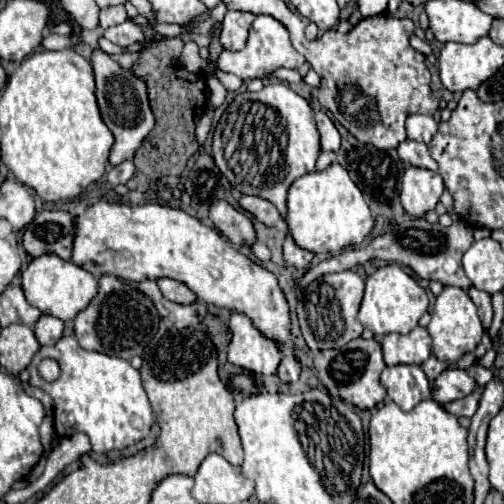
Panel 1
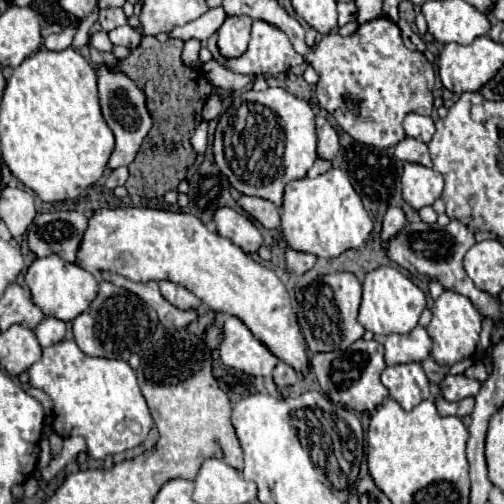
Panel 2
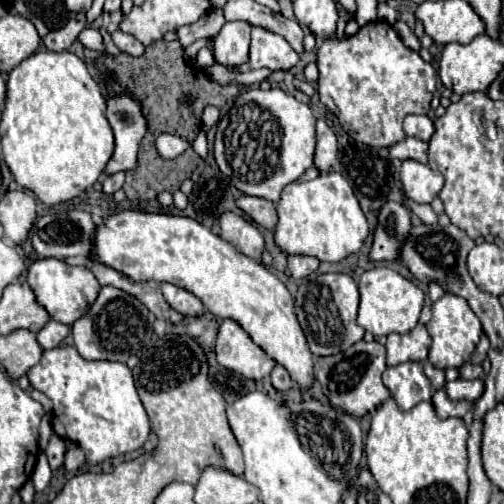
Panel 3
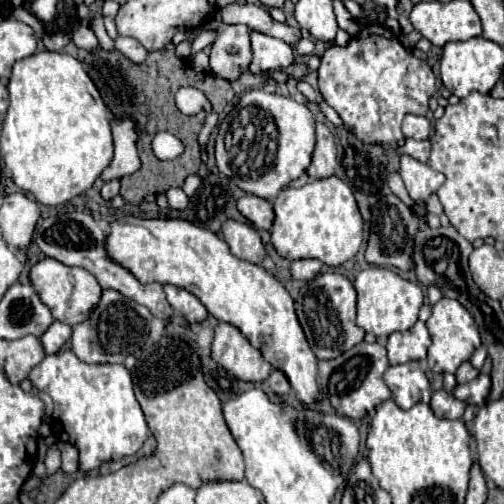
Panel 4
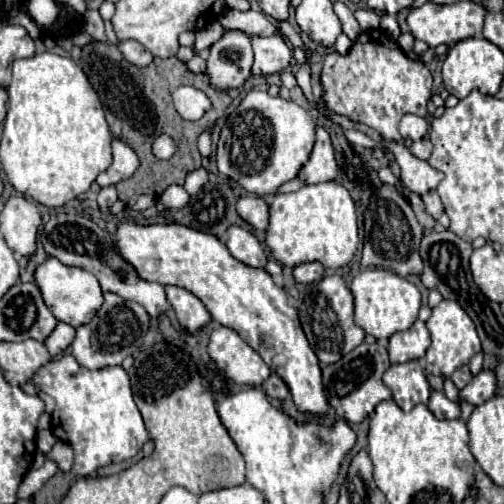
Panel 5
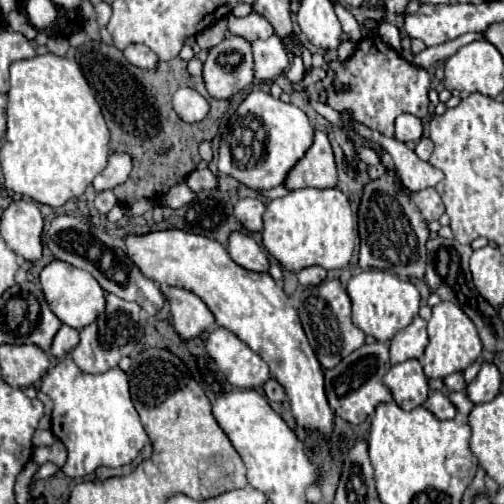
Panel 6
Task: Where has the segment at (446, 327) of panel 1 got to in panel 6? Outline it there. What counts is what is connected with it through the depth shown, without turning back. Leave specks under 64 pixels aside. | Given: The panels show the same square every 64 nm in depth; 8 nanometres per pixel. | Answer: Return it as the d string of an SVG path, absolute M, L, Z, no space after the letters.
M440 302L432 308L432 318L428 320L428 336L430 344L424 352L424 374L428 378L446 378L452 372L466 370L468 364L478 360L482 354L482 344L474 322L454 302Z

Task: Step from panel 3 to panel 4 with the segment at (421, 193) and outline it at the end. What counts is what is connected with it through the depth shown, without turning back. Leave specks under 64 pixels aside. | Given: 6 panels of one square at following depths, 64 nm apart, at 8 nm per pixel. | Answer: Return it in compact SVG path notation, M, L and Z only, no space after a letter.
M410 156L400 158L400 176L406 184L406 190L412 200L426 202L430 194L438 192L444 184L444 174L432 170L428 164L422 164Z

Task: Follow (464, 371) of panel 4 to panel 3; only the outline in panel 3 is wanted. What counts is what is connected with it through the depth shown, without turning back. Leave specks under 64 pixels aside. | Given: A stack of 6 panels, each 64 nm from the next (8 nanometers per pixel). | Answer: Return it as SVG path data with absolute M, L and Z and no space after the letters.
M466 362L462 368L460 368L460 378L464 378L464 380L476 380L476 378L484 378L486 374L484 374L484 370L482 370L482 366L480 364L470 364L470 362Z

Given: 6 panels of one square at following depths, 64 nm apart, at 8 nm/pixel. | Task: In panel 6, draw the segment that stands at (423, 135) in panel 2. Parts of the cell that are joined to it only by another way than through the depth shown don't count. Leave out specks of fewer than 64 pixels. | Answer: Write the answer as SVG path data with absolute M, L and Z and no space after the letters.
M400 114L396 118L396 138L400 142L414 142L422 138L422 120L412 114Z

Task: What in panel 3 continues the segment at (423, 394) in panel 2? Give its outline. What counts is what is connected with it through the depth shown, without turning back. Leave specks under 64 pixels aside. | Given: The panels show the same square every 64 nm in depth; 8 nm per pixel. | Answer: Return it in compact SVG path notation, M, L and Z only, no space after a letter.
M404 362L386 368L382 382L402 410L410 410L416 404L432 398L430 382L418 362Z

